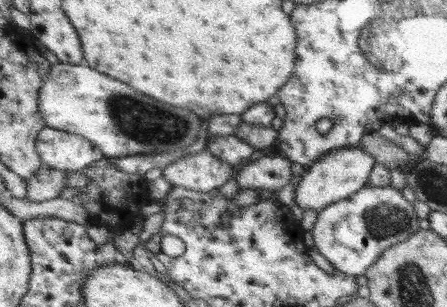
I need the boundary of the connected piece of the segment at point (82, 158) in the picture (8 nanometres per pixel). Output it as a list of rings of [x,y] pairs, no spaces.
[[[54,128],[42,130],[38,138],[38,154],[42,154],[44,166],[66,172],[88,170],[90,166],[108,158],[102,148],[94,146],[90,140],[86,140],[86,136]]]

